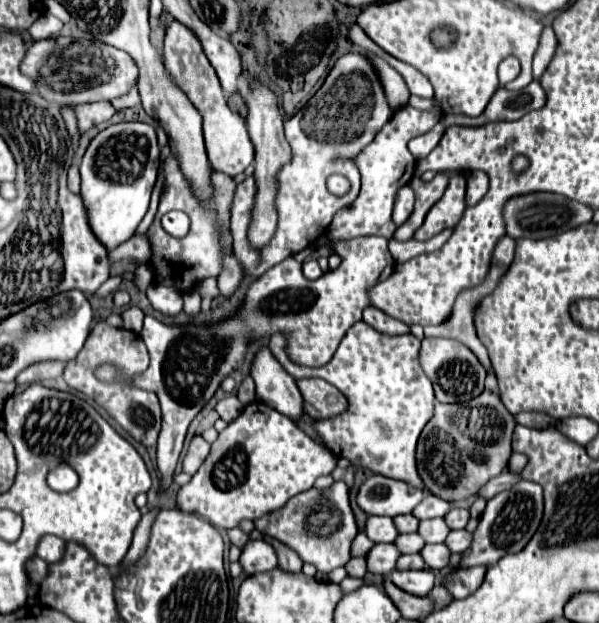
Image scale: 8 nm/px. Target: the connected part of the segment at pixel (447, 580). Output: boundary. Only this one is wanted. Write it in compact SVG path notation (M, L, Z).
M485 567L473 569L455 569L441 579L441 585L453 595L453 599L465 599L483 583Z

